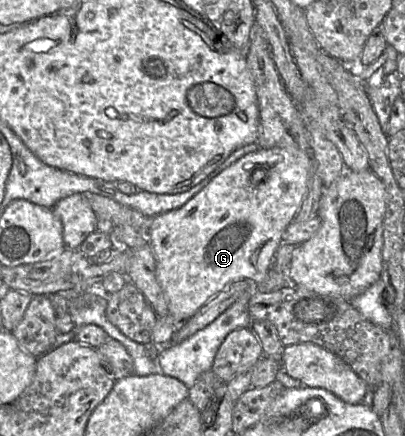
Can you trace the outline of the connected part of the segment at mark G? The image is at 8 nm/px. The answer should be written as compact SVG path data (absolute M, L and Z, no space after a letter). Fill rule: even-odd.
M295 147L259 148L250 152L212 178L208 184L182 207L150 218L146 234L156 259L156 276L167 304L167 314L157 317L152 342L161 347L168 345L174 332L225 285L248 280L260 287L273 266L276 250L283 242L286 227L294 217L306 195L311 175L310 157ZM255 168L266 170L259 183L252 182Z

